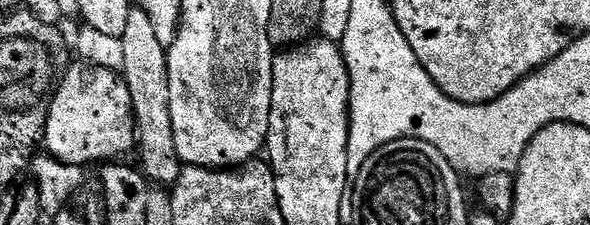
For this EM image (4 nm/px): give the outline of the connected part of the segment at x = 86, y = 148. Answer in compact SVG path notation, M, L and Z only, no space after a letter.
M89 63L69 64L67 73L63 74L52 97L52 106L48 112L48 122L44 124L43 144L48 145L47 152L68 165L83 167L91 161L107 162L120 159L123 153L133 152L136 145L136 119L132 116L132 100L123 76L106 70L100 65Z

